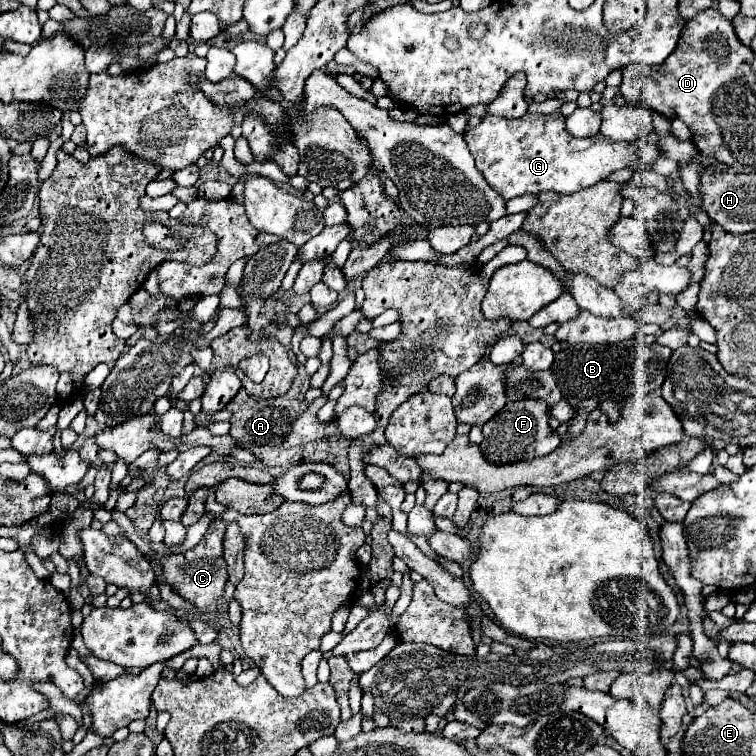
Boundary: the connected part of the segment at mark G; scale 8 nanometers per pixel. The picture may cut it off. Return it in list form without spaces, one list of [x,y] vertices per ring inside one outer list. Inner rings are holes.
[[[560,112],[536,116],[524,114],[520,118],[500,118],[484,116],[482,122],[464,134],[470,154],[476,160],[478,170],[484,174],[488,184],[502,194],[504,200],[522,196],[522,194],[540,194],[540,192],[578,192],[596,184],[598,180],[608,178],[614,170],[636,166],[650,168],[662,152],[658,144],[648,142],[616,142],[608,140],[602,134],[590,138],[574,138],[564,128],[564,116]]]

